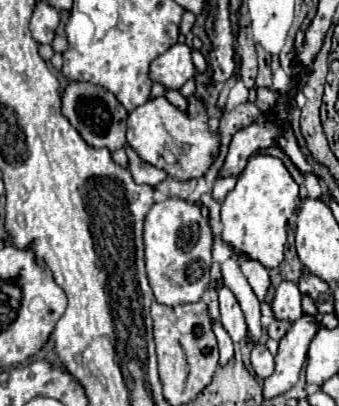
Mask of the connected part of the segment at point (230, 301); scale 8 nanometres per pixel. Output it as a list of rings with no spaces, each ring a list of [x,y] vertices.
[[[225,286],[219,290],[219,312],[221,312],[219,322],[223,324],[223,328],[227,330],[231,340],[235,344],[241,344],[241,340],[247,338],[247,324],[245,324],[241,308],[237,304],[237,298]]]

